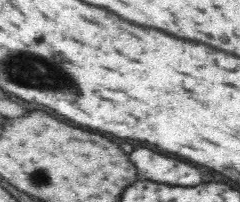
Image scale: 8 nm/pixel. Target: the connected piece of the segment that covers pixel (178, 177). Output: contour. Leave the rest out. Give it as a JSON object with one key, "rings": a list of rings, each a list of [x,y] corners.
{"rings":[[[137,149],[131,153],[131,161],[143,173],[145,179],[155,183],[169,183],[169,185],[199,185],[203,183],[201,171],[189,163],[179,159],[165,157],[151,149]]]}

